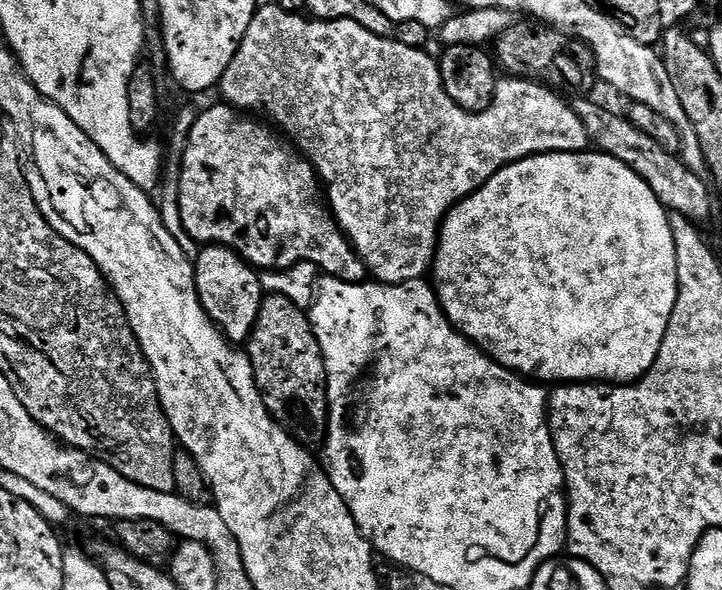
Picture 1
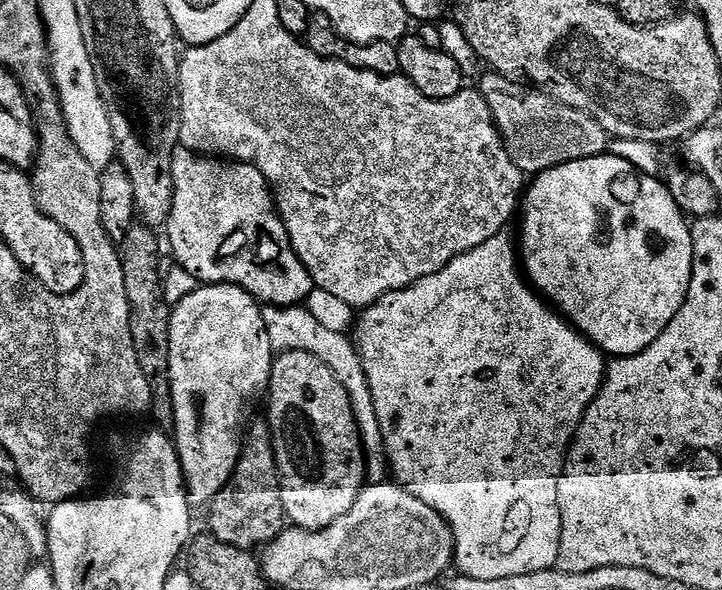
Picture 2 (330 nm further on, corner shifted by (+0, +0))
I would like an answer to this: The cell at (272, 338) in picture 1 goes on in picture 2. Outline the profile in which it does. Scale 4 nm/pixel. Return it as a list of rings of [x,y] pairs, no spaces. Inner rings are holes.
[[[281,352],[273,359],[272,377],[268,380],[268,413],[266,419],[274,430],[272,441],[284,473],[284,501],[297,528],[317,532],[342,518],[354,506],[360,489],[366,484],[366,457],[360,443],[360,431],[354,410],[342,382],[334,378],[334,370],[314,354]]]

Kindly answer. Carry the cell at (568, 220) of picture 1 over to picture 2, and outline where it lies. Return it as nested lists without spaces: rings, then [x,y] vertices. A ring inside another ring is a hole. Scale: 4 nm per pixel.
[[[605,154],[594,158],[582,158],[578,162],[566,162],[562,166],[554,166],[550,170],[539,173],[536,180],[527,185],[522,196],[522,212],[524,208],[524,221],[520,224],[518,235],[518,252],[522,257],[522,268],[526,279],[533,289],[555,311],[559,312],[573,328],[581,332],[590,343],[595,344],[601,352],[609,357],[625,357],[638,354],[646,350],[658,338],[666,326],[670,326],[674,314],[682,307],[686,294],[690,290],[690,278],[694,266],[694,242],[690,220],[679,203],[672,197],[671,190],[663,179],[635,168],[629,160],[621,156]]]

